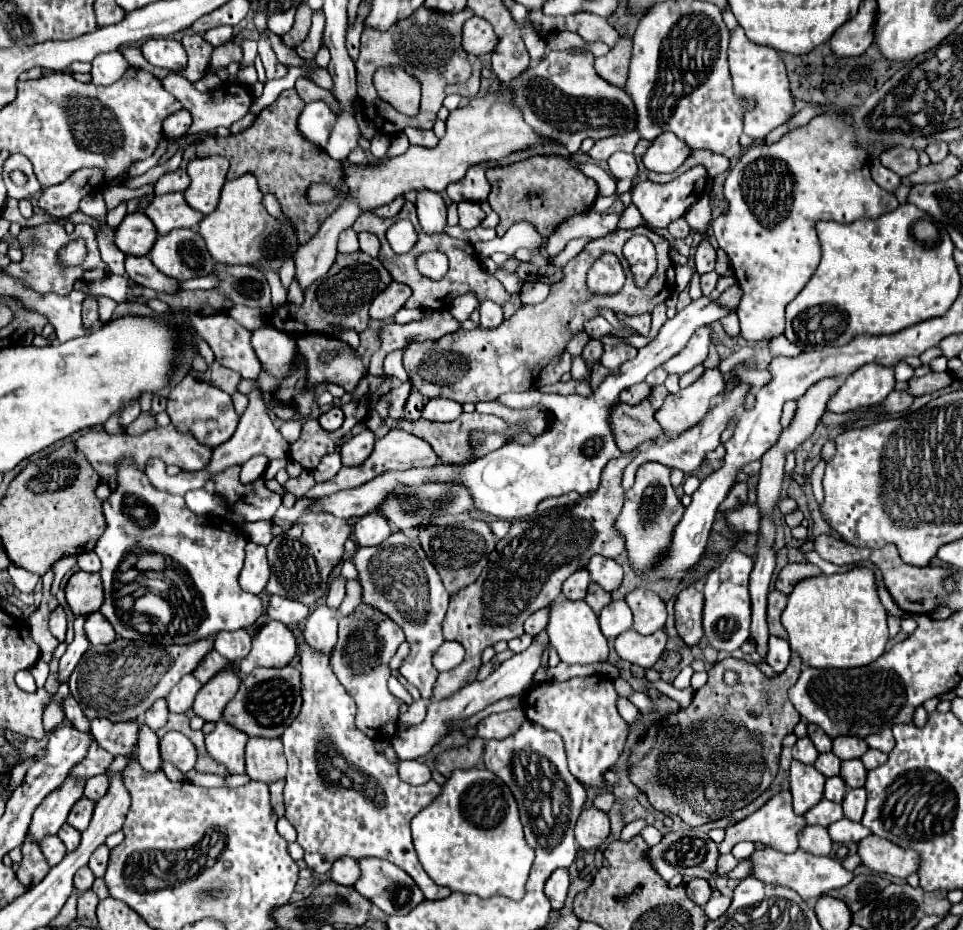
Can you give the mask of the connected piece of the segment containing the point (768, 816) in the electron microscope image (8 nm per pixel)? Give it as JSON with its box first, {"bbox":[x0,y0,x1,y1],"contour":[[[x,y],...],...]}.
{"bbox":[718,792,806,854],"contour":[[[778,792],[776,796],[772,796],[760,810],[756,810],[754,814],[746,816],[744,820],[732,824],[726,828],[726,838],[722,844],[718,844],[720,852],[722,854],[728,854],[734,844],[742,842],[742,840],[750,840],[750,842],[762,842],[774,850],[780,850],[780,852],[794,852],[798,850],[798,832],[806,826],[806,820],[804,816],[798,816],[794,814],[792,810],[792,796],[790,792]]]}

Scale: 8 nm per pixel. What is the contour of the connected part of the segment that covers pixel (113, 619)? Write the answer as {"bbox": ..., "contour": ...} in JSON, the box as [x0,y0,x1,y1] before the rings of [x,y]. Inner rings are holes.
{"bbox":[94,458,266,644],"contour":[[[130,458],[118,462],[116,490],[104,500],[104,518],[106,530],[94,548],[102,560],[100,576],[106,594],[100,612],[118,636],[128,640],[148,638],[126,624],[126,612],[116,604],[116,600],[136,594],[136,562],[142,552],[156,552],[166,558],[164,576],[176,584],[176,596],[170,598],[170,602],[176,602],[172,628],[180,622],[180,644],[196,642],[222,630],[248,628],[266,614],[262,600],[244,592],[238,584],[238,574],[244,564],[244,546],[248,542],[244,532],[214,514],[194,514],[182,496],[158,490]]]}

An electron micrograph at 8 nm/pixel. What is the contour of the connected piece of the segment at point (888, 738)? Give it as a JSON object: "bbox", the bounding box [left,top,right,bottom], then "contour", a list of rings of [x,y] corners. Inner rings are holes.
{"bbox":[864,728,894,754],"contour":[[[886,728],[886,730],[878,732],[878,734],[870,734],[864,740],[866,740],[866,744],[870,748],[876,748],[876,750],[880,750],[884,754],[888,754],[894,748],[894,736],[892,736],[892,730],[890,728]]]}

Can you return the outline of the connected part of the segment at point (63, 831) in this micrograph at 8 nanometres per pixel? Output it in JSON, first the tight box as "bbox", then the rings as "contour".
{"bbox":[58,824,80,852],"contour":[[[64,824],[58,832],[58,838],[64,842],[64,846],[68,848],[68,852],[72,852],[74,848],[78,848],[78,842],[80,842],[80,832],[74,830],[70,824]]]}

